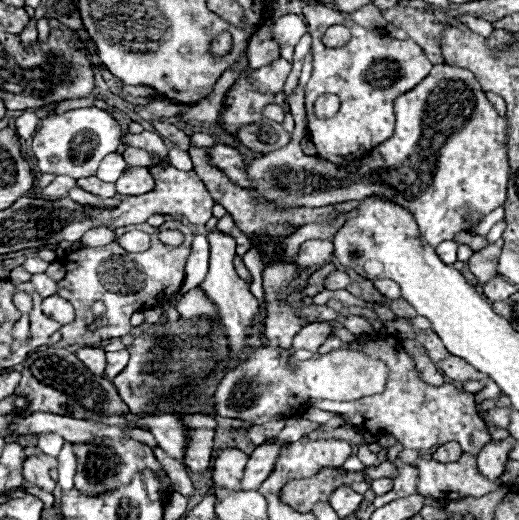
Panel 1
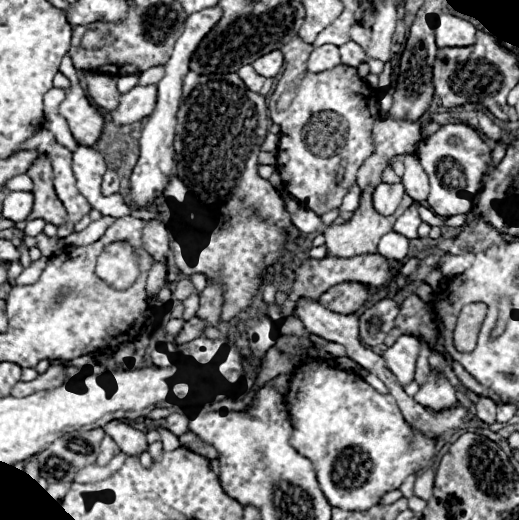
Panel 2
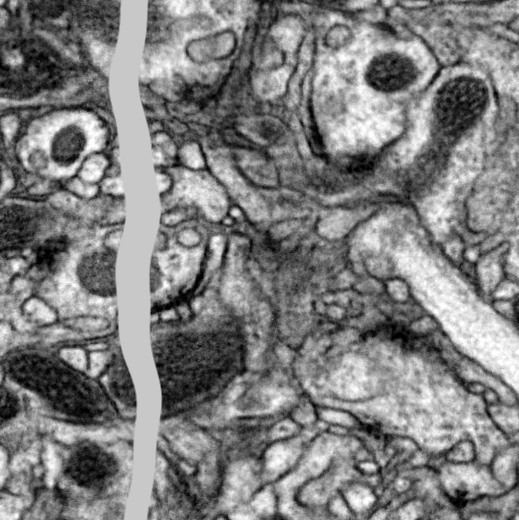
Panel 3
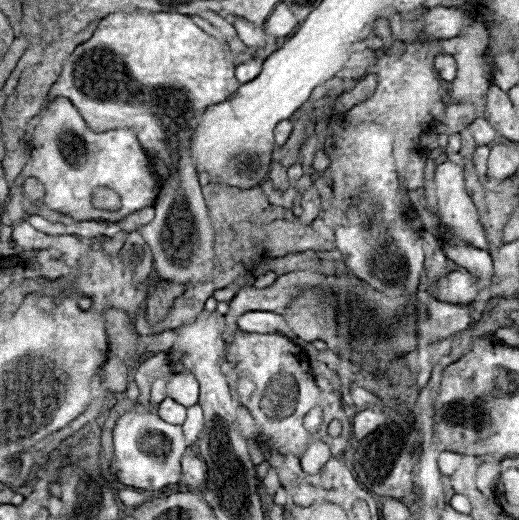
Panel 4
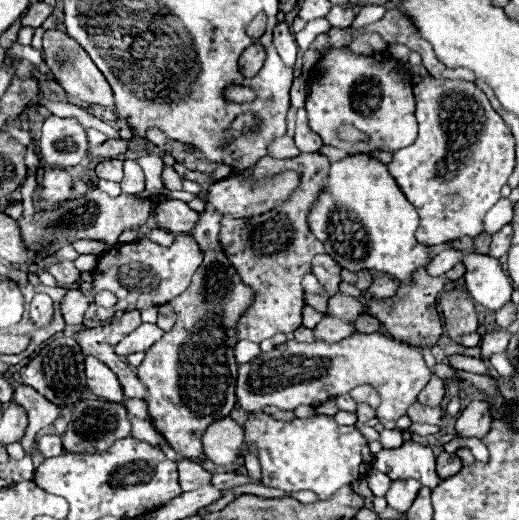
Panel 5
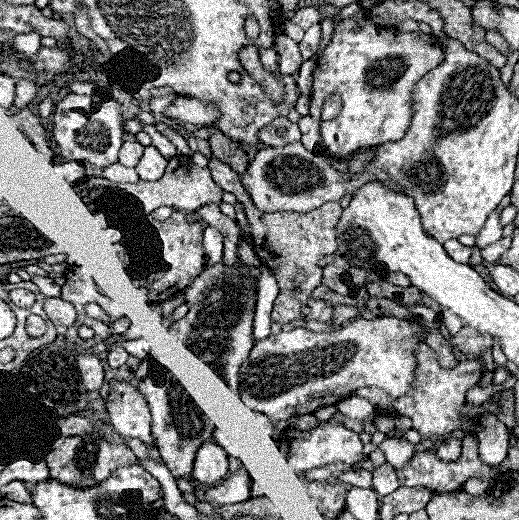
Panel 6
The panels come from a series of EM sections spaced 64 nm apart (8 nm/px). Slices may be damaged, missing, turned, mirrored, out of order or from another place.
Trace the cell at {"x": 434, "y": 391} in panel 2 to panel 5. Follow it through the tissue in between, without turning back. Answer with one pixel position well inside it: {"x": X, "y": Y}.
{"x": 315, "y": 6}

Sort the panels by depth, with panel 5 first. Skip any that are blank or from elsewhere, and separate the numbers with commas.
5, 6, 4, 1, 3, 2

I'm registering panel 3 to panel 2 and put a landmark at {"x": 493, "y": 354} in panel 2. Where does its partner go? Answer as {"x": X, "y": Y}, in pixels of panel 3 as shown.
{"x": 221, "y": 12}

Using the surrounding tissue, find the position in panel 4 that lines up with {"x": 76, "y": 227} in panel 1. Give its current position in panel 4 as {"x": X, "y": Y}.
{"x": 233, "y": 445}

